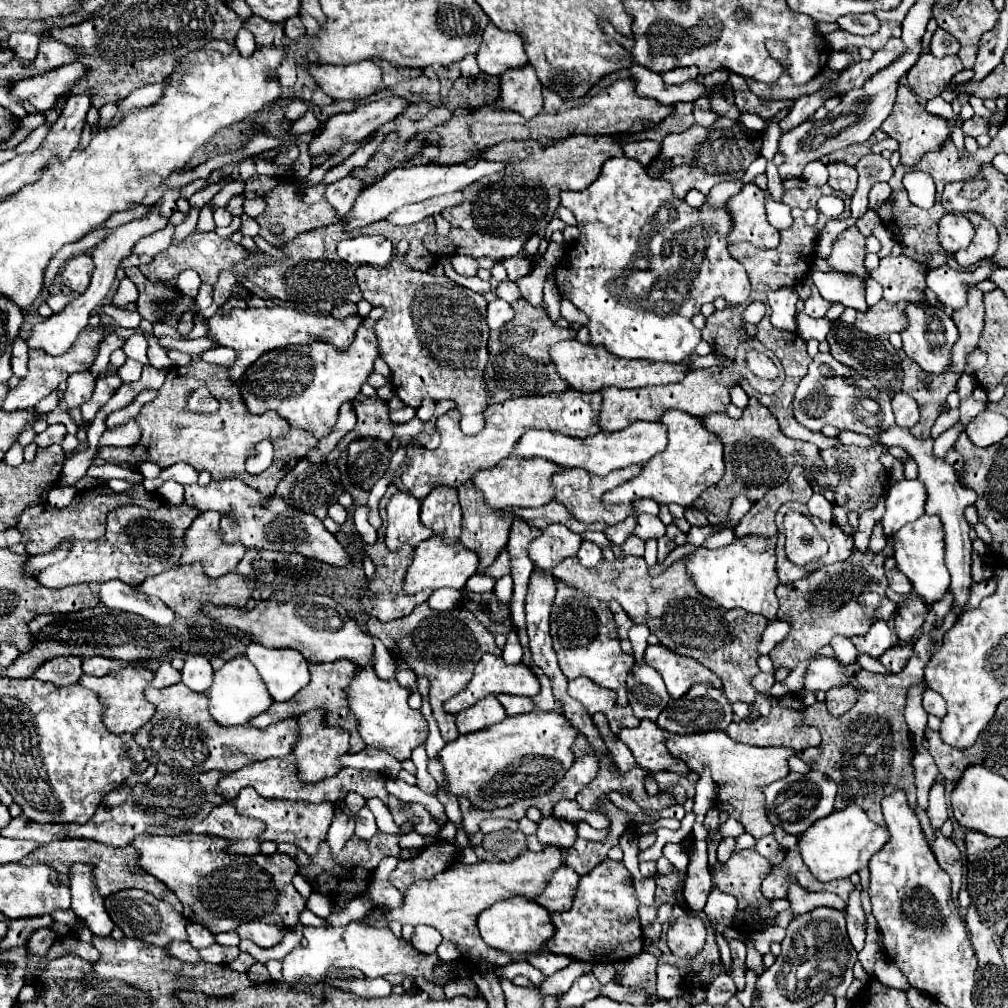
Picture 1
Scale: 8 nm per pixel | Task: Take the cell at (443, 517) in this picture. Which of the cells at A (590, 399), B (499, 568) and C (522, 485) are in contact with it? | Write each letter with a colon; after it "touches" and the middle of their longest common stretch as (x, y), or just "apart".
A: touches (434, 489)
B: apart
C: apart

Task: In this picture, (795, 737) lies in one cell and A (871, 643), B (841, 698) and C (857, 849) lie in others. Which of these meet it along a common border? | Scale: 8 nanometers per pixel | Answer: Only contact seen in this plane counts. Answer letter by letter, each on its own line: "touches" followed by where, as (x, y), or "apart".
A: apart
B: apart
C: apart

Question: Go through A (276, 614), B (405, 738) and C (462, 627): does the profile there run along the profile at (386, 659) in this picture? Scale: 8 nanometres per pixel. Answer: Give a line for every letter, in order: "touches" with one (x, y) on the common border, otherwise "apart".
A: touches (373, 653)
B: touches (381, 678)
C: touches (386, 647)

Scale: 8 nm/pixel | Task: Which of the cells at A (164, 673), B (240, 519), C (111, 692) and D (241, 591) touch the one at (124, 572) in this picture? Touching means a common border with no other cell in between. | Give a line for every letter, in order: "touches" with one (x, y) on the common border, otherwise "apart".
A: apart
B: touches (192, 506)
C: apart
D: touches (154, 575)

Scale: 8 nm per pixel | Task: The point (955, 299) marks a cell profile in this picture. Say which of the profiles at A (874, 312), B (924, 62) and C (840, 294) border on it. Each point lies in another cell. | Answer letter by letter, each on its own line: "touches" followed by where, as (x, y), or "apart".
A: apart
B: apart
C: apart

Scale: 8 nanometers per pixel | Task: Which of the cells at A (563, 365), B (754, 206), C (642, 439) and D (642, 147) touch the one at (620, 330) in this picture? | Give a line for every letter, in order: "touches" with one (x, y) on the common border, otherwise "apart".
A: touches (634, 358)
B: touches (731, 223)
C: apart
D: touches (635, 160)

